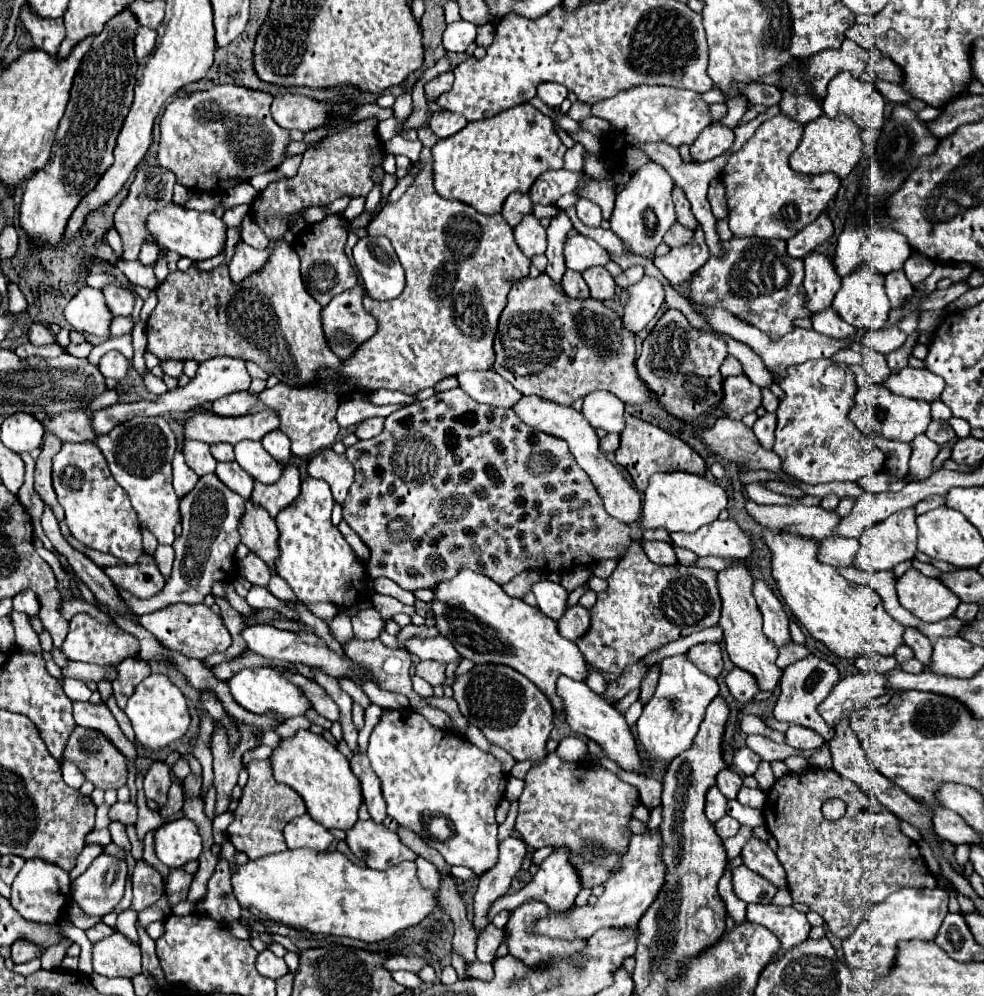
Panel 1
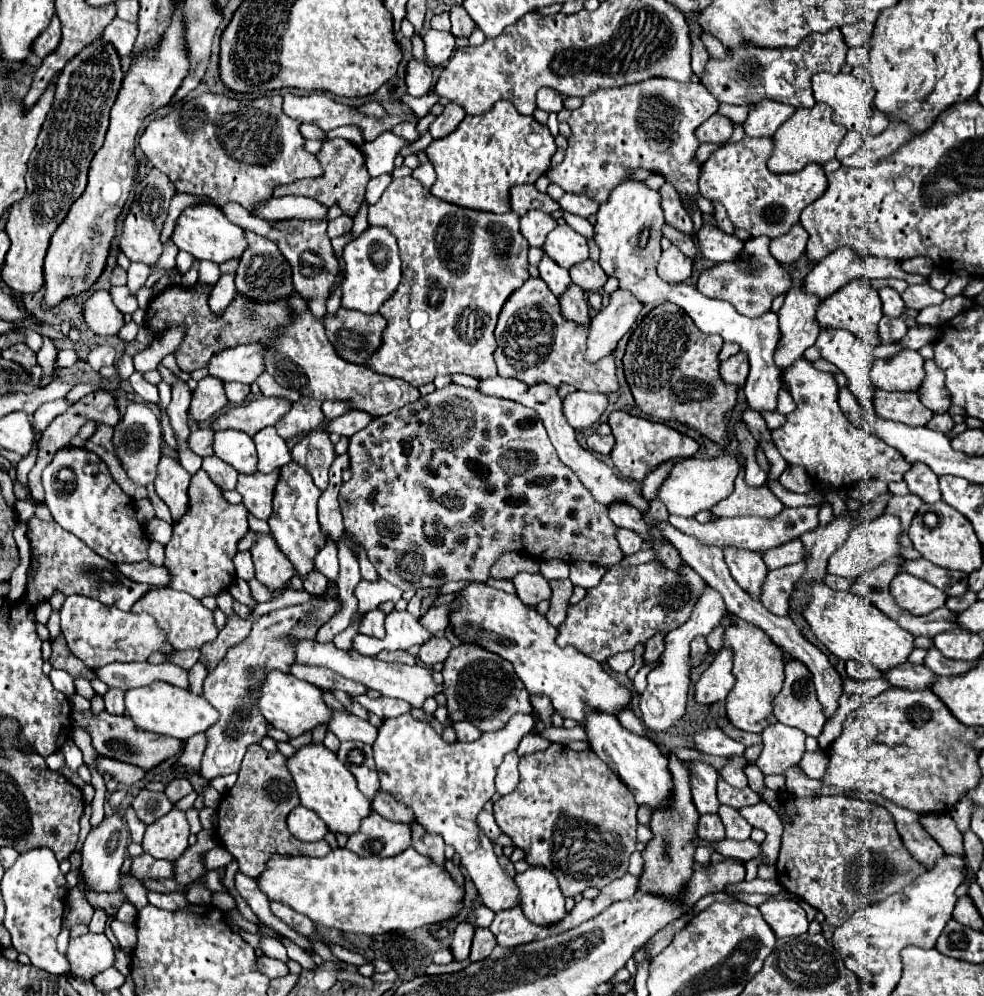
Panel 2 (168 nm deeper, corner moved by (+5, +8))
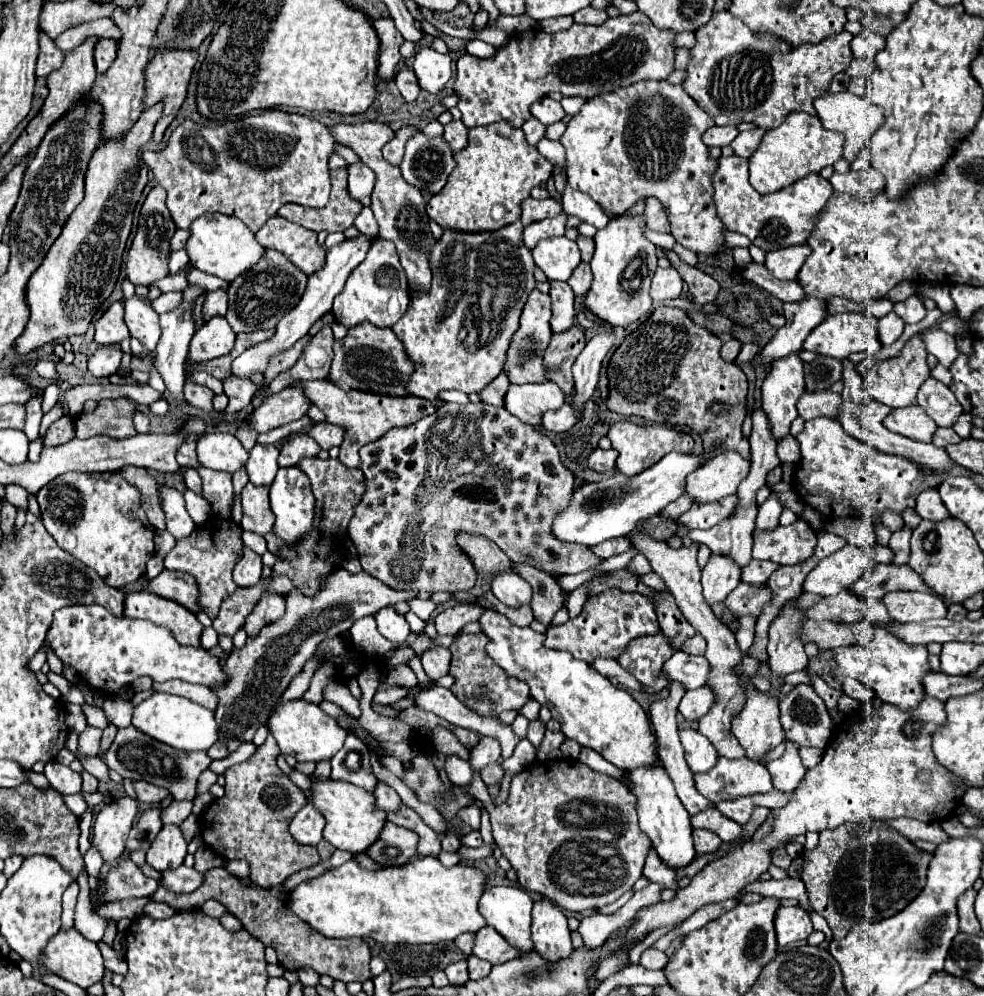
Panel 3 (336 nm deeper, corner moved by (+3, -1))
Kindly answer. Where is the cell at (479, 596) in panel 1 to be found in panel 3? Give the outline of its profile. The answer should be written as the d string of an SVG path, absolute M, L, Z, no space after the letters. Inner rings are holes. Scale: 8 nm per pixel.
M486 608L478 622L482 626L482 634L490 638L486 650L488 656L492 656L510 676L530 686L530 696L550 708L552 718L564 726L562 732L566 738L600 752L620 770L658 764L654 748L656 740L650 732L648 714L624 688L612 686L606 676L594 670L592 664L576 660L568 652L544 648L544 634L516 626L498 610Z

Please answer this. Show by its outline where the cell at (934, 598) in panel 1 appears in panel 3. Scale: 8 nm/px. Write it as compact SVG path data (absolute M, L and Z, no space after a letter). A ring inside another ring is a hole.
M888 592L882 602L896 622L916 622L930 618L946 618L946 602L926 592Z

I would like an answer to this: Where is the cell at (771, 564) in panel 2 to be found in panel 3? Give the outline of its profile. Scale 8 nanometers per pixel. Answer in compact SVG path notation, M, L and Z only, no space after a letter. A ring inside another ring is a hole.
M752 560L752 562L742 570L742 582L748 582L748 584L764 584L776 568L780 568L780 564L776 564L776 562Z

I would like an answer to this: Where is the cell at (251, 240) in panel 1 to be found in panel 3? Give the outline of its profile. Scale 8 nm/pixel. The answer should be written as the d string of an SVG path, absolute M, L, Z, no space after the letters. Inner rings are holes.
M266 250L264 258L252 266L252 270L244 272L240 278L230 282L228 290L228 312L226 320L230 322L234 332L254 332L260 328L274 328L278 320L300 302L306 290L306 276L286 260L282 252Z

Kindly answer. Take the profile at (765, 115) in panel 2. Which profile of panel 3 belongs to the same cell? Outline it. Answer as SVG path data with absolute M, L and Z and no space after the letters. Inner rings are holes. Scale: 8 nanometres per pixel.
M754 128L754 130L748 130L748 132L740 132L734 138L734 142L730 144L732 150L734 150L734 154L738 154L742 158L750 158L756 152L756 146L762 142L762 138L764 138L766 132L768 130L764 130L764 128Z

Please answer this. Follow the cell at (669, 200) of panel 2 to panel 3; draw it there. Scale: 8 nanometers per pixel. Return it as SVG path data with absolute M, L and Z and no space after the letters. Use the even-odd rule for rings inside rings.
M648 198L646 200L646 210L644 210L648 228L654 232L670 232L668 230L668 216L664 216L664 206L658 202L658 198Z

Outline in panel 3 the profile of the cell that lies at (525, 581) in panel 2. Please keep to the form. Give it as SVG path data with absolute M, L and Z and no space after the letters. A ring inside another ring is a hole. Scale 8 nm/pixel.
M512 572L494 576L490 590L498 600L502 600L506 606L512 606L512 608L532 602L532 588L528 586L528 582L524 582L524 578Z

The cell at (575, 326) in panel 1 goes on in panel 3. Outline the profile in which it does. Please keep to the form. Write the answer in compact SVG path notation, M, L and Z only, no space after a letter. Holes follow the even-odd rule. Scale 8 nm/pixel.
M532 290L528 296L528 302L522 310L520 316L520 328L512 336L510 348L506 352L506 362L502 366L502 372L508 374L508 380L512 384L526 384L526 382L548 382L548 366L544 366L544 350L548 348L548 342L552 338L552 328L550 328L550 296L542 294L540 290Z

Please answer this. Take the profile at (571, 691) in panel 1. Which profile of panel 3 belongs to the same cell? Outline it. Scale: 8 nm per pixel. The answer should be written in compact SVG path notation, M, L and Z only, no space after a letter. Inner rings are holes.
M660 764L658 766L638 766L636 770L628 770L624 776L628 782L628 790L636 796L636 802L638 802L636 812L638 812L640 828L652 840L652 846L656 848L658 856L664 862L668 862L668 866L672 868L688 866L696 856L696 850L692 846L692 822L690 822L690 814L684 810L680 798L676 796L676 790L664 766Z

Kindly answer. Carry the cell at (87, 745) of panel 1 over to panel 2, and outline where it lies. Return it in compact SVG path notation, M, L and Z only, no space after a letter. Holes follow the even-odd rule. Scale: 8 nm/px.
M100 757L98 759L98 769L100 773L110 773L118 783L124 783L124 785L132 785L136 781L142 781L146 777L146 771L144 769L138 769L134 765L126 765L122 761L110 761L106 757Z

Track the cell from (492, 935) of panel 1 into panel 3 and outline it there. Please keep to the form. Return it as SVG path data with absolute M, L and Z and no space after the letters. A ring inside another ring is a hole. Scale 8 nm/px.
M474 954L468 956L468 972L470 972L470 978L472 980L480 980L480 978L488 976L490 974L490 968L492 968L490 962L484 962L484 960L476 958Z

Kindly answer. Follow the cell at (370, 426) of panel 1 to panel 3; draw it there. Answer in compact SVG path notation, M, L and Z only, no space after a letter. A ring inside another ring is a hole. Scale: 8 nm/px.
M330 422L314 424L308 434L322 446L322 450L330 450L332 446L340 446L340 442L344 440L344 430L340 430L340 426L332 426Z

